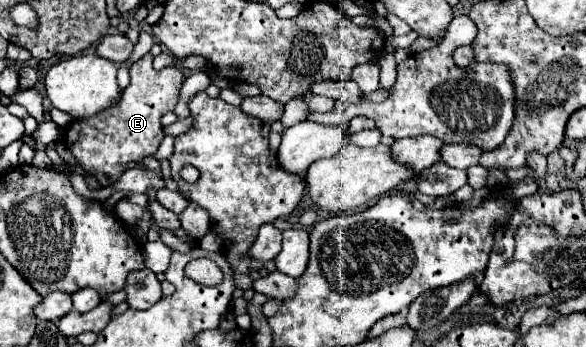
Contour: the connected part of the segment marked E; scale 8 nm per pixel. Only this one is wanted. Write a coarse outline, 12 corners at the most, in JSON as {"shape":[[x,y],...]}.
{"shape":[[132,65],[130,85],[98,117],[72,121],[66,147],[102,187],[156,153],[160,117],[184,75]]}

